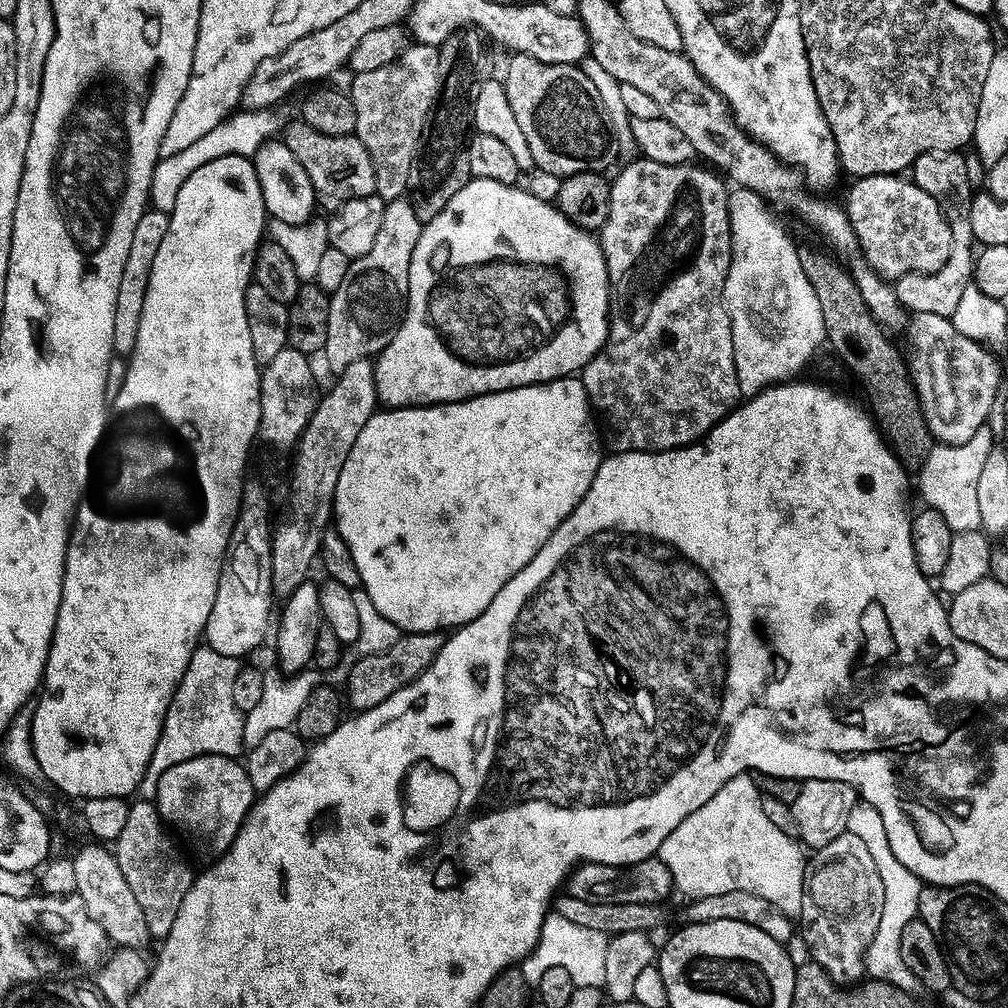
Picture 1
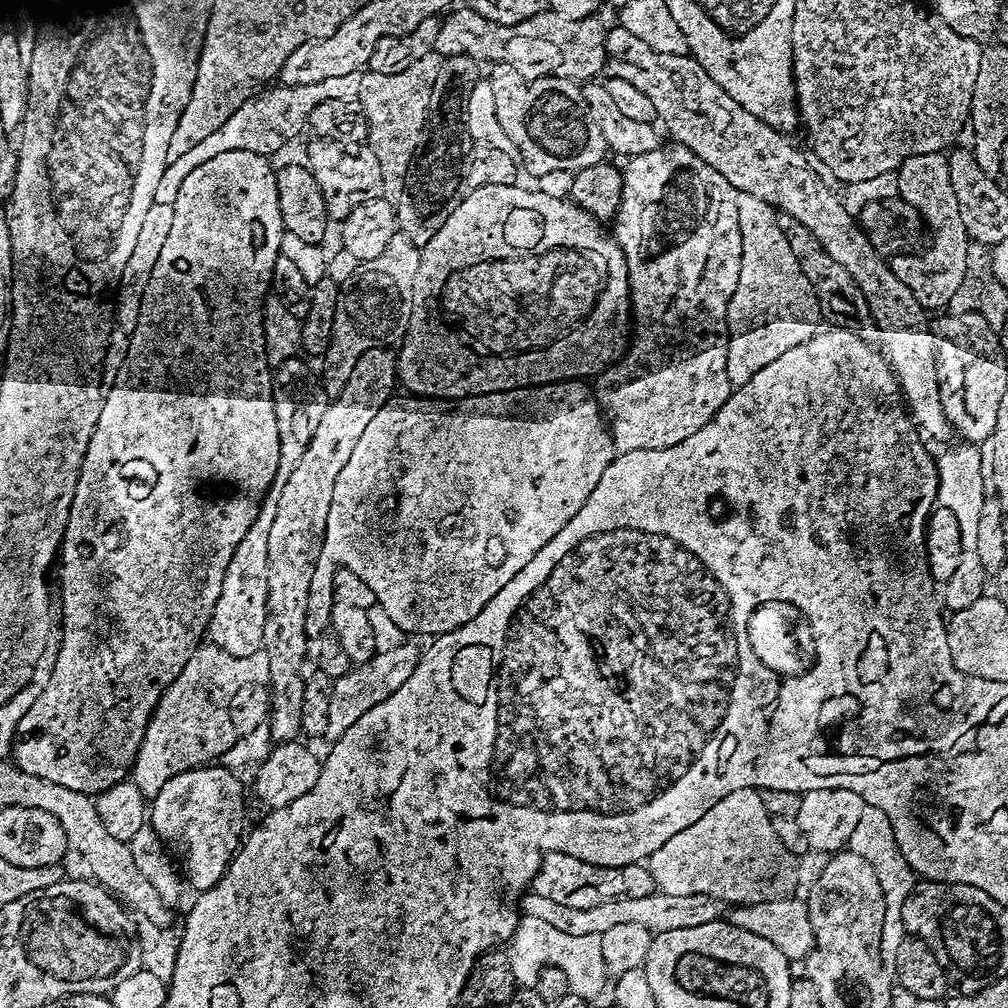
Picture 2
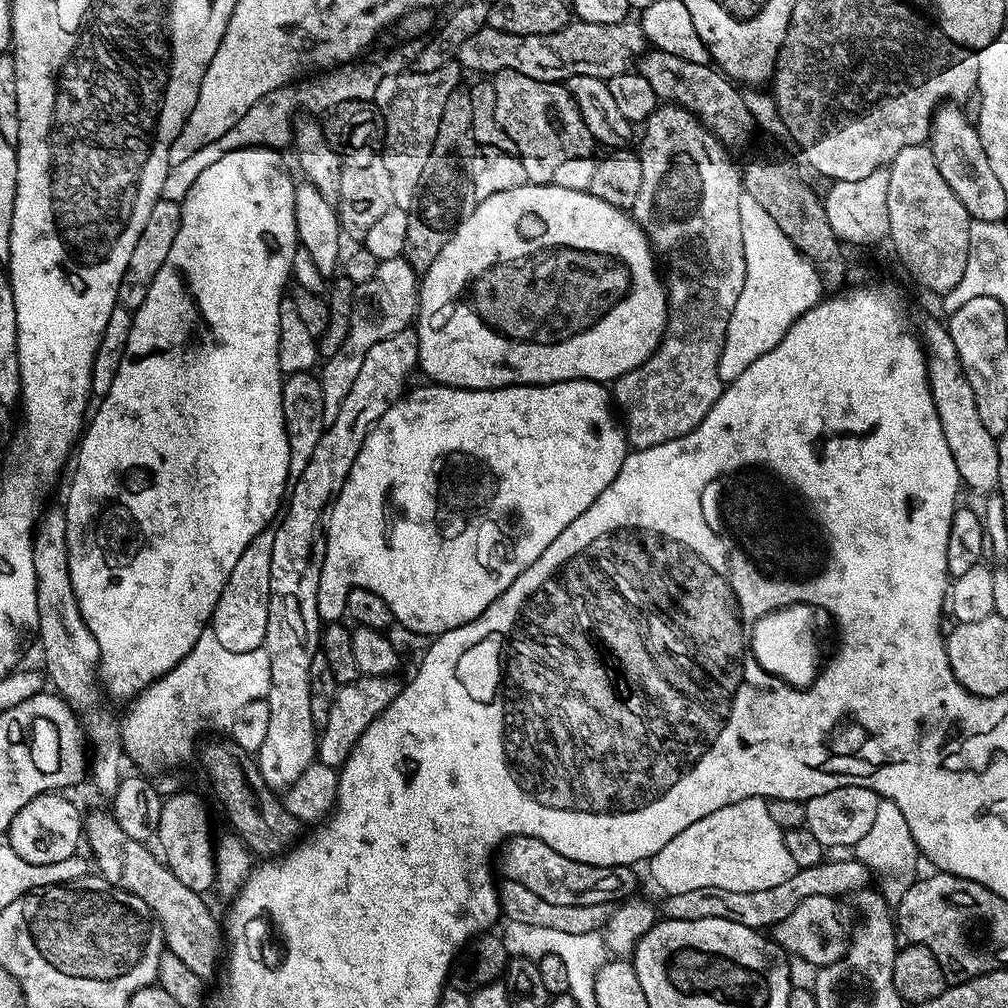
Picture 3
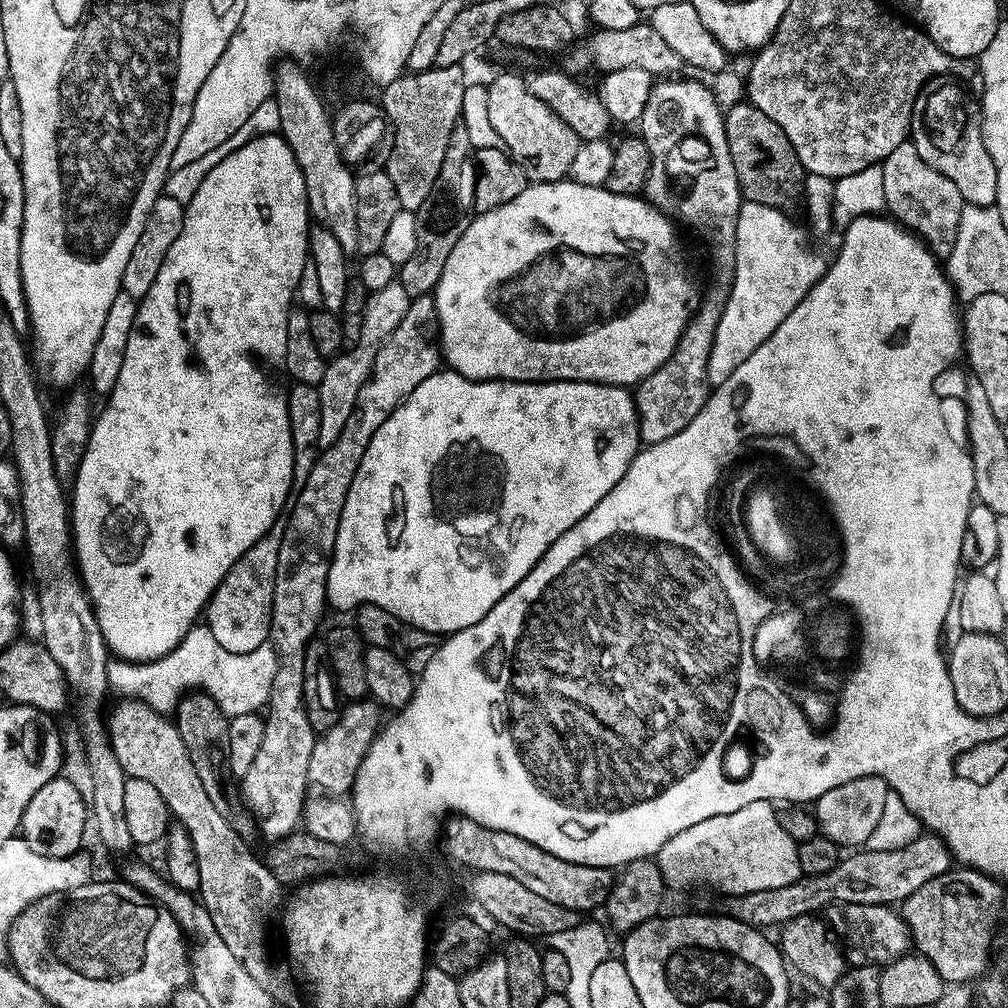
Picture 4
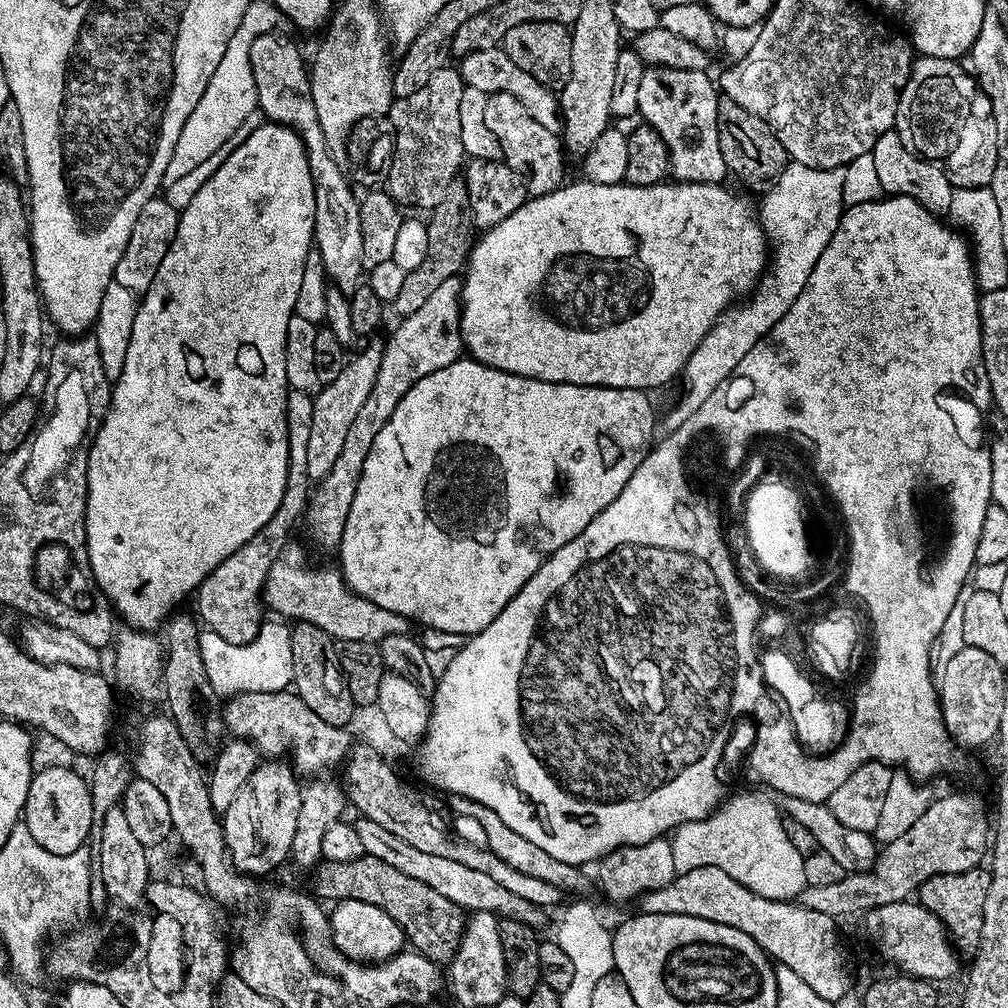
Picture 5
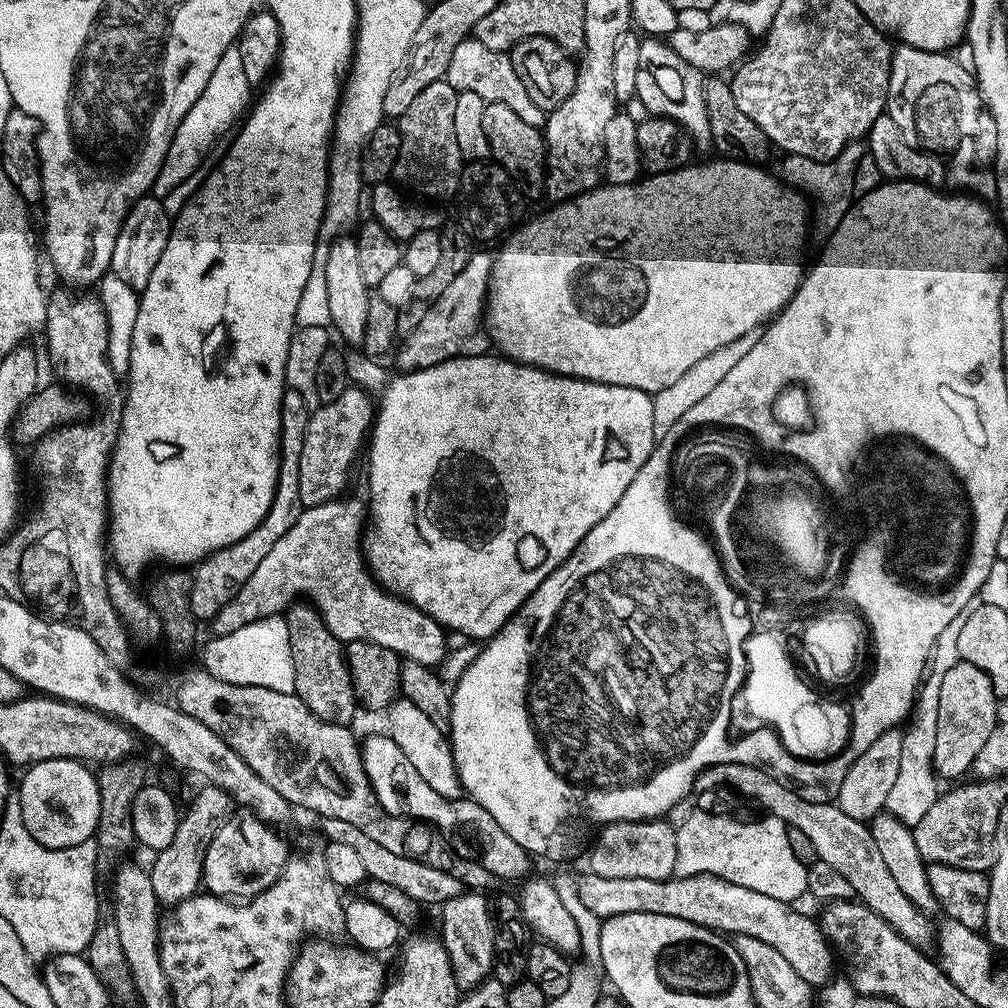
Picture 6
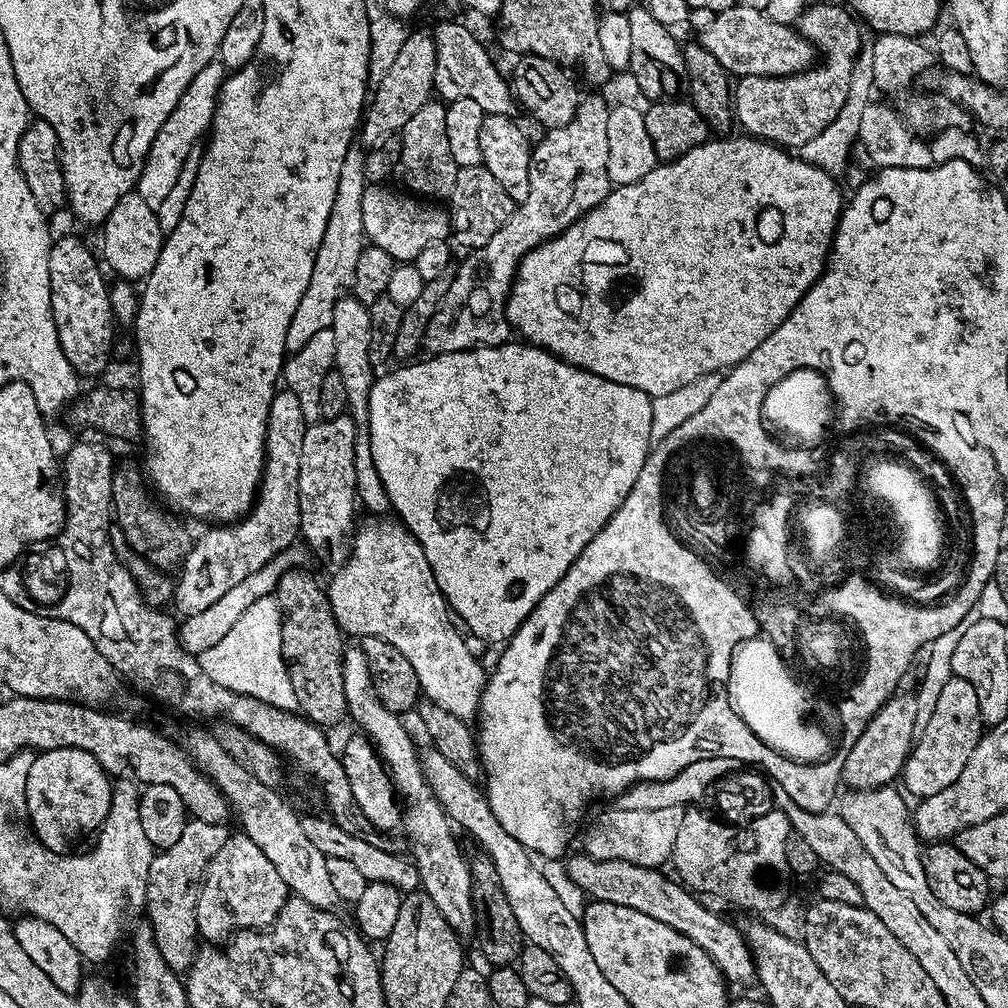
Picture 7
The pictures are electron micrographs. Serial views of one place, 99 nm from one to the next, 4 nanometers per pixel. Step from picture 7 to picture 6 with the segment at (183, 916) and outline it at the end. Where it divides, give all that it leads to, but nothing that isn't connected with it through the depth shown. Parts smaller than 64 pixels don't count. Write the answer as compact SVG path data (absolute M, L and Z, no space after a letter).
M204 786L204 789L192 800L192 805L183 809L178 830L174 830L174 842L160 852L155 853L156 861L150 864L150 875L157 901L164 906L175 906L183 900L197 895L204 874L204 859L214 834L226 826L234 814L234 801L226 790Z

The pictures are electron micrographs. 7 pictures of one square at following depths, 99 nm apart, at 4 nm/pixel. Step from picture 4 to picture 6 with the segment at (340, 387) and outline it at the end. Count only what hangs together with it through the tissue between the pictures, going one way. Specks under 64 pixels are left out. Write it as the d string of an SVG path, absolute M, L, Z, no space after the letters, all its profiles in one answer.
M348 386L329 404L320 404L309 415L306 438L298 462L298 494L304 508L313 508L337 499L348 480L348 471L370 432L374 420L374 402L359 386Z

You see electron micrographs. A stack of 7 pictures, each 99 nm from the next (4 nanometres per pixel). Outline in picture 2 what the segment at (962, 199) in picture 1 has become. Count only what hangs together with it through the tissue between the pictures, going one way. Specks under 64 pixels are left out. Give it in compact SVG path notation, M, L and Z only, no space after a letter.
M944 152L914 154L904 160L898 173L899 197L904 198L903 203L915 208L921 217L927 223L929 220L936 229L932 232L932 245L921 256L891 257L892 269L894 274L898 274L898 278L909 287L910 292L918 298L924 309L947 309L951 299L961 295L970 276L970 271L968 272L970 237L962 222L958 198L951 182L948 157Z

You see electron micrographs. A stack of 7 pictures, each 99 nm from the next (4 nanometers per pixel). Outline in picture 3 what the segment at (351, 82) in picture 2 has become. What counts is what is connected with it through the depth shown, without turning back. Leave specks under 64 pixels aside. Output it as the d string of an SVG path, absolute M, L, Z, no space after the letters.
M410 44L400 46L390 54L384 55L380 60L372 60L362 64L360 64L361 62L348 62L337 65L335 68L327 69L322 73L299 81L297 84L284 85L278 90L272 90L270 94L260 96L259 101L254 106L250 106L247 114L243 115L226 134L218 138L216 142L210 143L209 146L203 147L202 150L198 150L198 153L194 154L193 157L186 158L185 161L177 165L177 168L184 168L184 172L178 172L178 176L188 176L188 172L202 174L211 163L218 162L218 159L222 158L222 154L232 152L234 149L261 147L282 150L284 146L289 147L297 113L304 111L310 114L322 114L331 111L333 106L342 102L373 101L378 83L381 82L382 78L409 69L415 63L415 53L415 46Z

